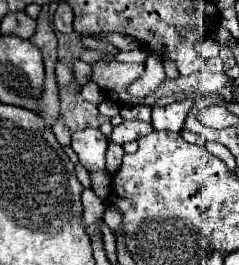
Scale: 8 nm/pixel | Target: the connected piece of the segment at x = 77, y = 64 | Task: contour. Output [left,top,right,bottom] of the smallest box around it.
[73,60,92,87]

